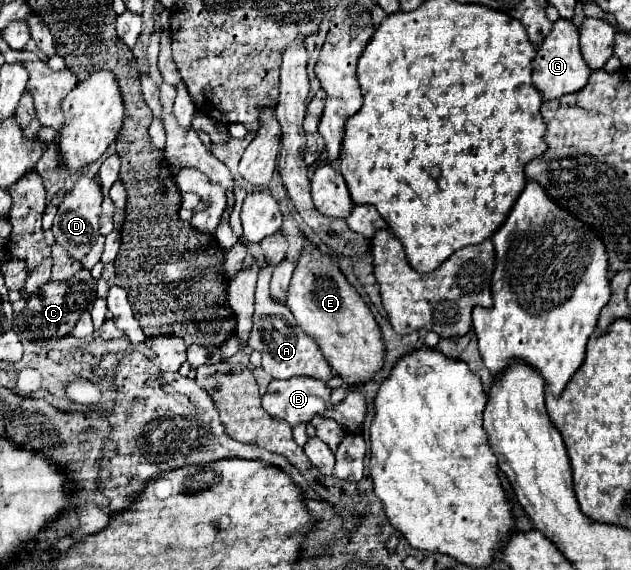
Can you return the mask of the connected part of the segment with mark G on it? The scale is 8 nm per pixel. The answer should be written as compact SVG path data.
M559 19L553 25L553 31L547 35L547 39L541 43L537 57L533 61L533 85L541 91L545 99L557 99L567 93L581 91L589 81L591 69L587 67L581 51L579 51L579 31L577 27L567 21Z

